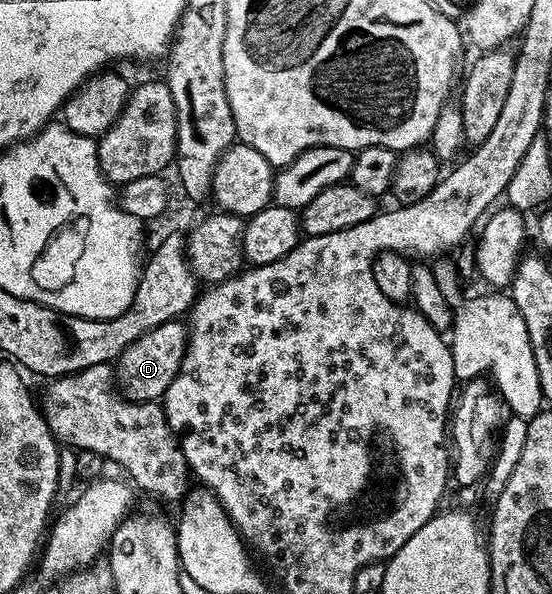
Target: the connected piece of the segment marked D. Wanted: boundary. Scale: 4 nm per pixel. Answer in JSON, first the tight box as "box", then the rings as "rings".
{"box":[117,320,188,402],"rings":[[[176,320],[157,324],[149,332],[145,332],[117,360],[117,386],[124,398],[129,402],[154,402],[162,399],[164,392],[173,384],[173,376],[181,368],[181,362],[187,351],[188,327]]]}

